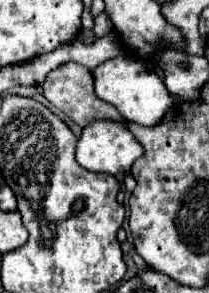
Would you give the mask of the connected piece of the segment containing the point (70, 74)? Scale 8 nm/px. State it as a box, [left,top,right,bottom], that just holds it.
[43,63,123,127]

